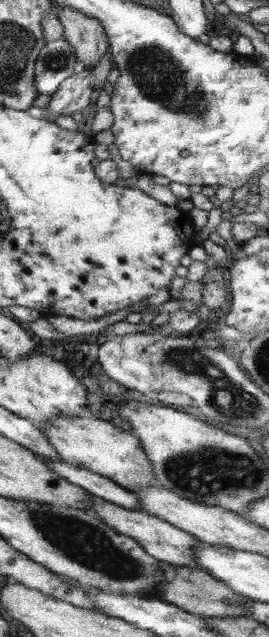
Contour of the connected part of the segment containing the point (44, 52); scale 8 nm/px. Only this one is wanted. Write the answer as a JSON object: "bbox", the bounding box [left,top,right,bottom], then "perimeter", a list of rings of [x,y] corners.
{"bbox":[34,38,78,95],"perimeter":[[[64,38],[45,41],[35,62],[34,78],[38,95],[52,95],[60,83],[72,77],[78,69],[76,53]]]}

